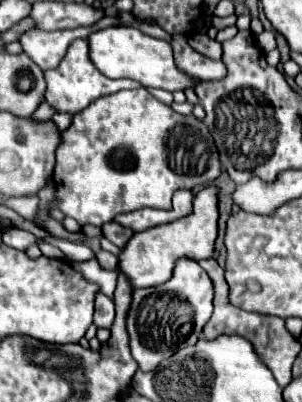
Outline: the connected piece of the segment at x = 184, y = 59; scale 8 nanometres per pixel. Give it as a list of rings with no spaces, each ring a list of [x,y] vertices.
[[[173,34],[171,46],[173,46],[173,58],[177,68],[189,78],[199,82],[199,80],[219,80],[221,76],[225,76],[225,64],[221,60],[211,60],[195,52],[185,42],[183,34]]]

